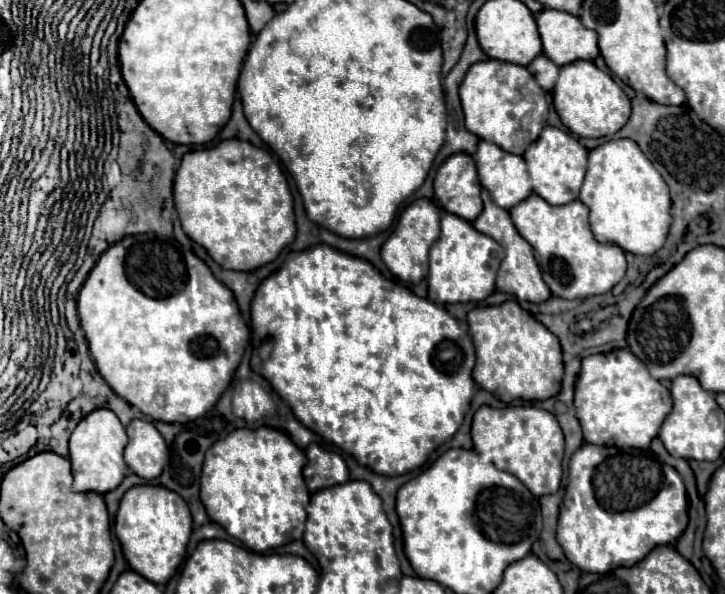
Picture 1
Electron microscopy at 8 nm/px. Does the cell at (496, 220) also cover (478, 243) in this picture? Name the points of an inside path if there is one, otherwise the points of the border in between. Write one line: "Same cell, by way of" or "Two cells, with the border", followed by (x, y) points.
Two cells, with the border (472, 223), (472, 226), (478, 232), (496, 239), (496, 242), (504, 249), (504, 259), (500, 264), (495, 279), (495, 290)

